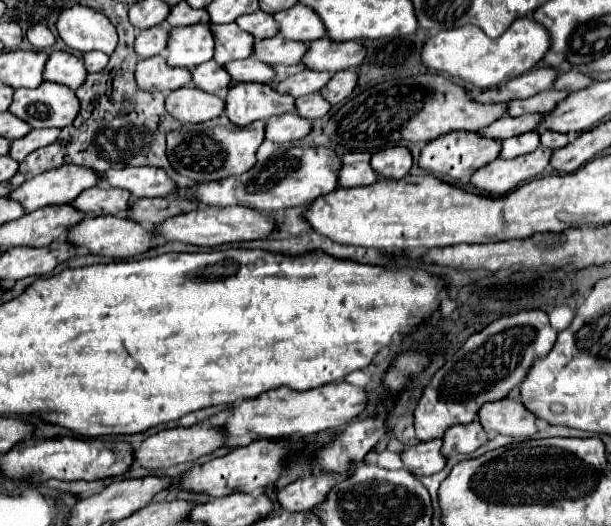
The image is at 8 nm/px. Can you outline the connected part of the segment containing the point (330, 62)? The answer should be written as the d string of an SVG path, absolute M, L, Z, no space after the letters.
M321 37L311 41L307 53L303 55L301 63L311 71L343 71L351 67L359 67L365 59L365 47L359 41L345 41L345 43L329 43L329 39Z

